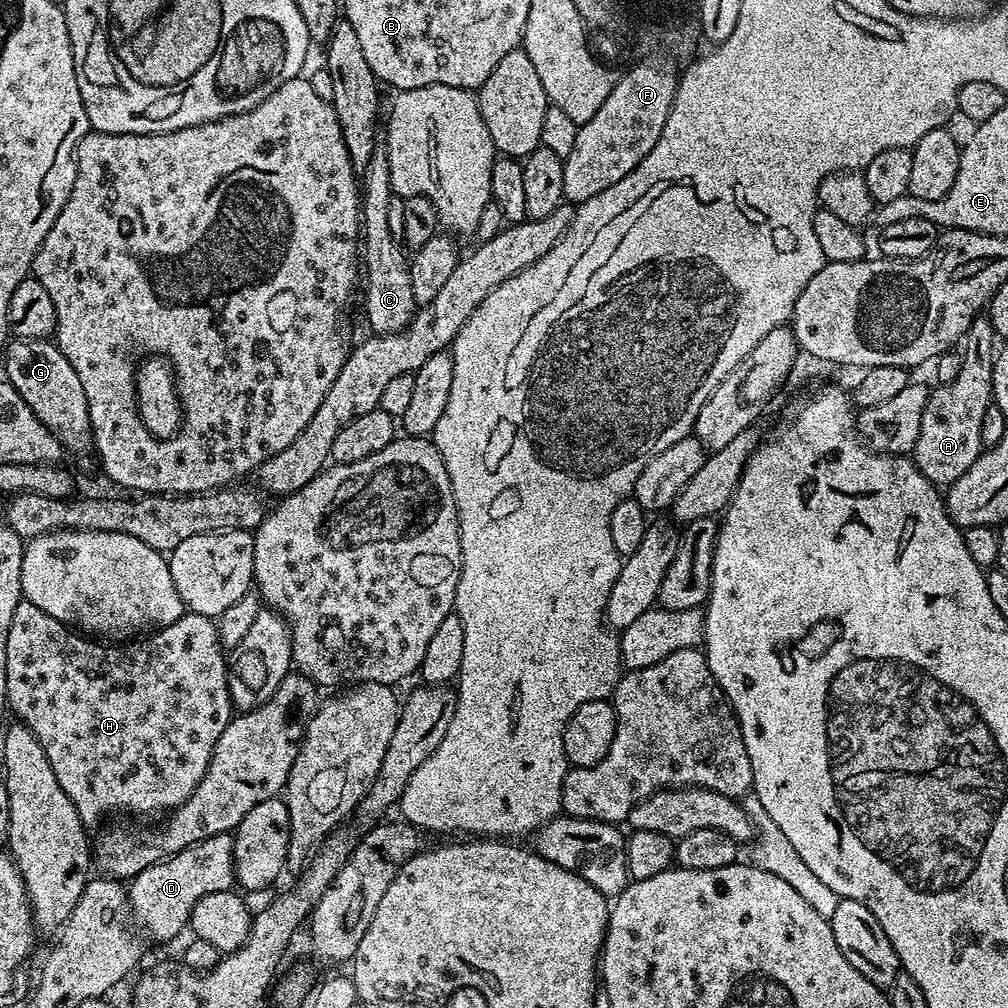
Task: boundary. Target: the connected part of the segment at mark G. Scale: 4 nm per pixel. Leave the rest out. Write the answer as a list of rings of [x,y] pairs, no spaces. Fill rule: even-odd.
[[[13,339],[3,349],[4,372],[7,383],[34,410],[38,422],[58,438],[65,453],[84,456],[93,451],[90,410],[88,409],[88,392],[84,383],[74,374],[74,366],[66,362],[62,350],[51,339],[17,340]]]

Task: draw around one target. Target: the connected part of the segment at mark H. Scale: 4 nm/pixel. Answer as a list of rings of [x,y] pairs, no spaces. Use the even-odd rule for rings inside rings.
[[[21,599],[18,610],[14,610],[14,619],[10,621],[10,635],[6,638],[6,690],[8,691],[8,707],[11,715],[19,723],[25,724],[38,738],[38,746],[46,750],[46,758],[58,778],[58,786],[66,790],[66,798],[74,802],[85,826],[99,825],[107,812],[164,812],[184,804],[194,794],[198,782],[208,769],[210,758],[214,754],[214,746],[218,738],[222,738],[222,730],[232,720],[234,709],[230,690],[228,689],[228,666],[226,652],[216,633],[213,617],[203,616],[197,612],[188,612],[178,618],[170,626],[159,629],[135,642],[124,642],[119,646],[109,646],[96,638],[89,638],[68,625],[58,622],[58,618],[50,618],[46,610],[38,610],[34,602]]]

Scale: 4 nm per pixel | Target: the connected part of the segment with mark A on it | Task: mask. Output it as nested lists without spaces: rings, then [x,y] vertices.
[[[987,318],[973,320],[971,331],[980,332],[980,341],[967,341],[968,349],[963,349],[961,370],[954,382],[937,383],[929,391],[926,410],[922,412],[922,430],[918,430],[918,442],[910,454],[921,474],[937,486],[958,482],[982,451],[982,417],[992,404],[994,333]]]

